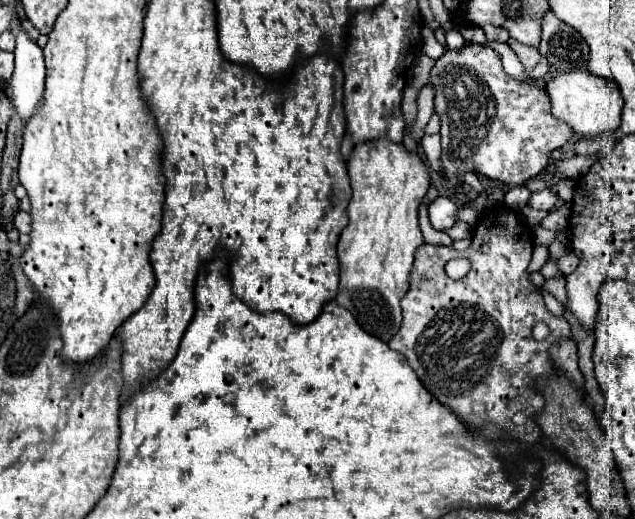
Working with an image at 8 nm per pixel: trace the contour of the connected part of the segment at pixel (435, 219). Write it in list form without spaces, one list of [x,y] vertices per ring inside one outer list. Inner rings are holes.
[[[438,197],[428,207],[430,223],[438,231],[448,231],[450,227],[454,227],[456,225],[456,213],[458,213],[458,207],[448,197]]]

